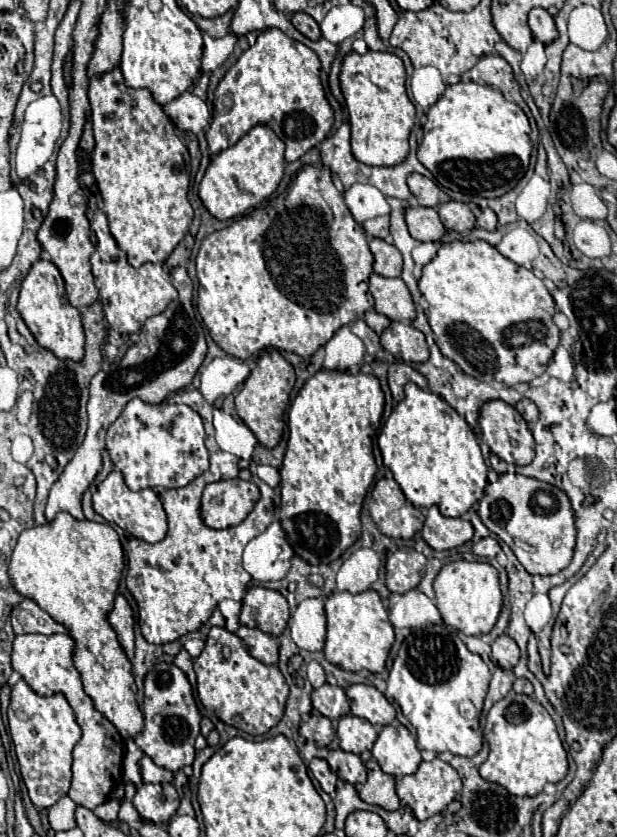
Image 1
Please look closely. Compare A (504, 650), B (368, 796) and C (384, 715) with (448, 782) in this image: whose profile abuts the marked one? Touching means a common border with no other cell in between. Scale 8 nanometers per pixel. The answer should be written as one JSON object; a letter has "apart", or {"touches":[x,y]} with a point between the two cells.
{"A":"apart","B":{"touches":[395,790]},"C":"apart"}

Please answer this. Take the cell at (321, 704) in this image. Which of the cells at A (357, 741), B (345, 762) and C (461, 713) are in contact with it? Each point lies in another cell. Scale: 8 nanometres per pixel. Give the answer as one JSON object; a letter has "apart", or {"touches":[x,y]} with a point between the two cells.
{"A":{"touches":[342,716]},"B":"apart","C":"apart"}

